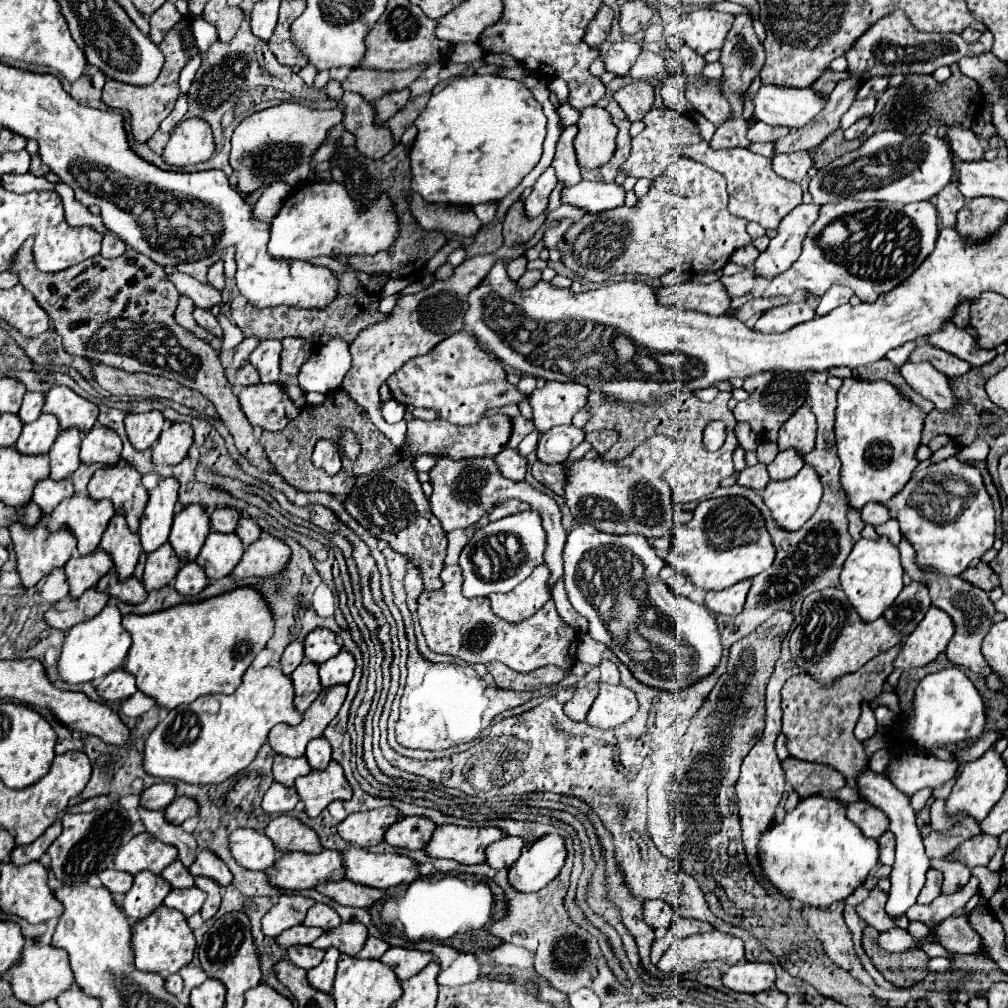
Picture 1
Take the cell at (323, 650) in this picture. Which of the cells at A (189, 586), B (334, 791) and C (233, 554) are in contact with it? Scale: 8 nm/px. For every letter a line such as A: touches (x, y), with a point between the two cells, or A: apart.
A: apart
B: apart
C: apart

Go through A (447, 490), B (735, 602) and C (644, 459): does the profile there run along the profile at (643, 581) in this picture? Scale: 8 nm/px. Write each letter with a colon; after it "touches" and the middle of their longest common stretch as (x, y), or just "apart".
A: touches (562, 556)
B: touches (709, 609)
C: touches (615, 533)

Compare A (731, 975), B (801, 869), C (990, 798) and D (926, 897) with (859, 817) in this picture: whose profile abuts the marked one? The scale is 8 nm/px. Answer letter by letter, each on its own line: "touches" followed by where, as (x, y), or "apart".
A: apart
B: touches (856, 825)
C: apart
D: apart

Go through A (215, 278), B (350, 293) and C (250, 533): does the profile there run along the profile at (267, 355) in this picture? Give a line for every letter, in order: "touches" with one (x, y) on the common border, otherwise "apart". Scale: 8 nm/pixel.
A: apart
B: touches (271, 338)
C: apart

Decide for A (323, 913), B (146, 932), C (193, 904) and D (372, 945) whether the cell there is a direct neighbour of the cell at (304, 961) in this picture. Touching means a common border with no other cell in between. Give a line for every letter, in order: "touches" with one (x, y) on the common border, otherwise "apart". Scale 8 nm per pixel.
A: apart
B: apart
C: apart
D: apart

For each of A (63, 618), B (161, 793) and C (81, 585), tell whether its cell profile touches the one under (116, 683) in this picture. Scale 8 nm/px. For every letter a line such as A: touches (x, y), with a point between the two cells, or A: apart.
A: apart
B: apart
C: apart

